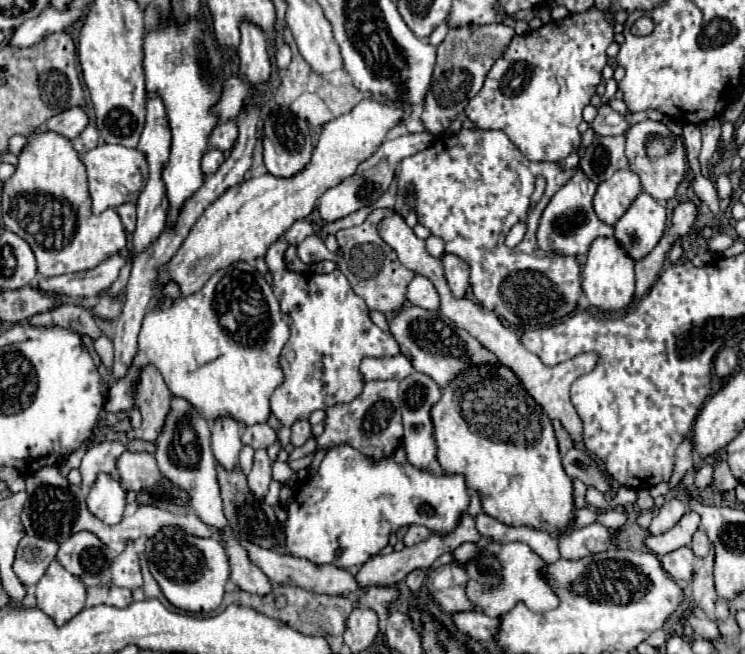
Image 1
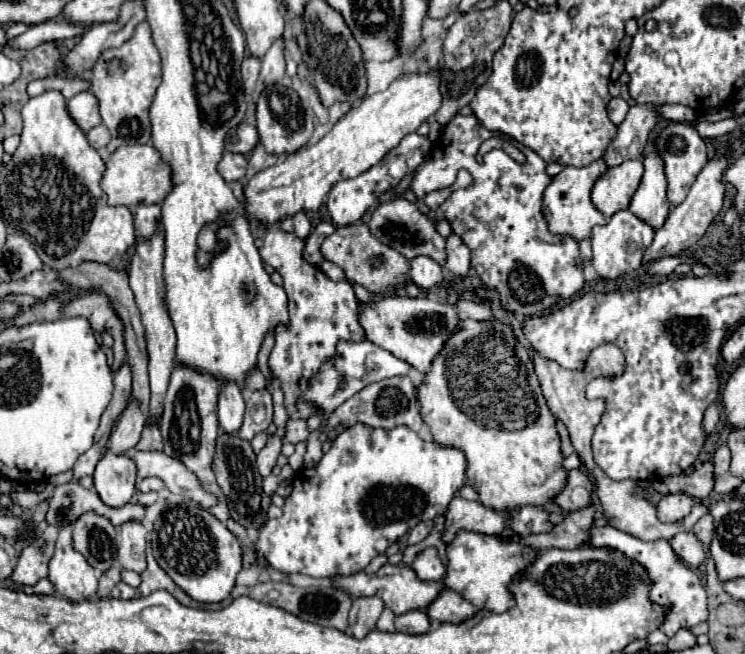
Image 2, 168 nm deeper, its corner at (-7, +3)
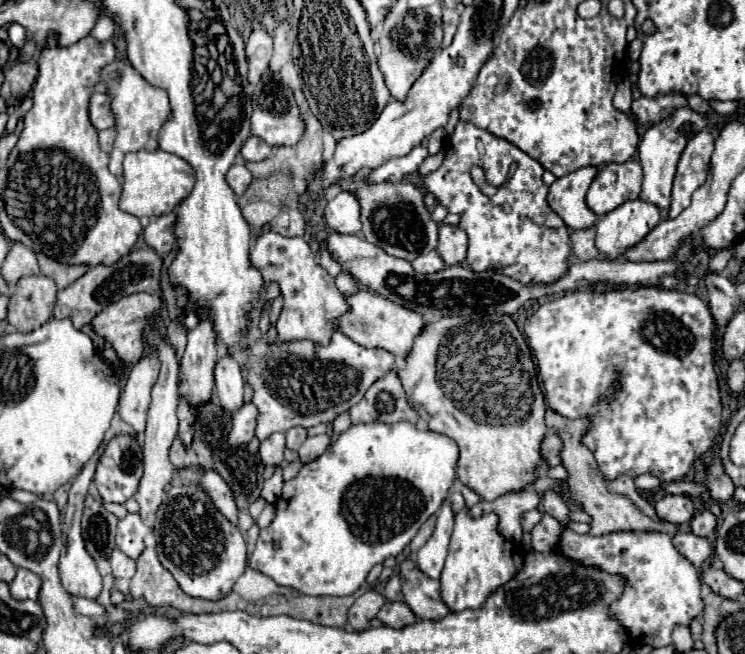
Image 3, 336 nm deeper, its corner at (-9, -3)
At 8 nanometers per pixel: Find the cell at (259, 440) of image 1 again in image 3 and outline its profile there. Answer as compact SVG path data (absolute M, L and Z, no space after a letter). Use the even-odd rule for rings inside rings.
M253 402L245 404L239 412L233 416L233 430L227 438L229 444L247 444L255 438L255 426L257 426L257 416L259 410L255 408Z

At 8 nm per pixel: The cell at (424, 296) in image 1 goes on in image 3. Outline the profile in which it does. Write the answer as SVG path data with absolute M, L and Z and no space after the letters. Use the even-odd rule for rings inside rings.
M429 252L429 254L423 254L423 256L415 258L411 262L411 266L419 274L433 274L433 272L439 272L439 270L445 268L445 264L443 264L443 260L437 252Z

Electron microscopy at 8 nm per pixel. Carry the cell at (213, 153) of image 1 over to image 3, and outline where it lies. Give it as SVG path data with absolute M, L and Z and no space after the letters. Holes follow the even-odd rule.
M233 164L231 168L229 168L229 172L227 172L227 184L233 188L233 192L237 194L237 196L241 196L245 190L247 190L247 186L251 184L251 180L253 180L253 176L251 176L251 172L245 168L245 164Z

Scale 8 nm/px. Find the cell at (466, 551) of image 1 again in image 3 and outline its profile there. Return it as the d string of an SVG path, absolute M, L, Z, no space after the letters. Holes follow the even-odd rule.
M467 508L455 516L455 528L449 542L449 554L441 574L441 596L451 612L481 608L485 600L503 584L507 584L523 568L523 548L505 540L495 528L495 514L471 518Z

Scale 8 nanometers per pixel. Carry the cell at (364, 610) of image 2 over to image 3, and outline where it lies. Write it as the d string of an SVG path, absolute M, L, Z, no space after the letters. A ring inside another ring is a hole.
M369 590L363 596L359 596L355 604L349 608L349 624L353 626L353 630L363 632L365 628L369 628L369 622L379 614L383 604L385 604L383 594L375 590Z

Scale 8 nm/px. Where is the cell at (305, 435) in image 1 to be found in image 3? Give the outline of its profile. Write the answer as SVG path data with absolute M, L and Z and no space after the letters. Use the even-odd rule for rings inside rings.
M295 426L295 428L291 428L291 430L287 430L287 448L289 450L299 450L299 446L305 442L305 438L307 438L307 430L305 428L301 428L301 426Z

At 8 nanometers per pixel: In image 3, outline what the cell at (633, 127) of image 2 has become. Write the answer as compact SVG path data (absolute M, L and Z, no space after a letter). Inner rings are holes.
M667 94L667 96L657 96L657 98L637 98L633 100L631 114L635 120L643 126L647 124L657 124L665 118L669 118L677 108L687 106L687 98L679 94Z

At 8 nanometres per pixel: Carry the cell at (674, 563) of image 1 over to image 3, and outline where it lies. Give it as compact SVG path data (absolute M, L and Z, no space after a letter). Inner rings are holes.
M679 532L673 536L673 546L677 548L679 554L683 554L693 566L701 568L709 556L711 556L711 546L707 538L695 536L693 532Z

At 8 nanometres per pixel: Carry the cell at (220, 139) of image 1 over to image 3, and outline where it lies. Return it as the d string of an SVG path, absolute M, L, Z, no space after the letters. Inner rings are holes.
M249 136L243 146L241 146L241 156L247 162L259 162L269 158L271 154L271 146L267 146L263 140L259 140L257 136Z

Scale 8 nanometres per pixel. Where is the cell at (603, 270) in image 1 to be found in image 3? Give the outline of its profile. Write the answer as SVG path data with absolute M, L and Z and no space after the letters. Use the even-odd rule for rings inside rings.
M641 200L625 202L597 222L595 246L607 260L617 260L639 244L659 222L661 212L653 204Z

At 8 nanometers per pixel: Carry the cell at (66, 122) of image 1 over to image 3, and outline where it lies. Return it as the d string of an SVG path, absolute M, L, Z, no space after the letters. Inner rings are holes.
M93 94L91 96L89 120L97 130L105 130L115 124L115 120L111 120L111 110L107 108L107 104L109 104L107 94Z

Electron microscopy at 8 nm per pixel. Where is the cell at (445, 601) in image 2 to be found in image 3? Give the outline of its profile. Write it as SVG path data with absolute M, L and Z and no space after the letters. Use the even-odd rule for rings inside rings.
M405 560L401 564L399 576L403 580L405 602L415 612L417 618L441 620L449 614L449 608L441 598L439 580L431 580L427 576L423 576L423 572L419 572L411 560Z

